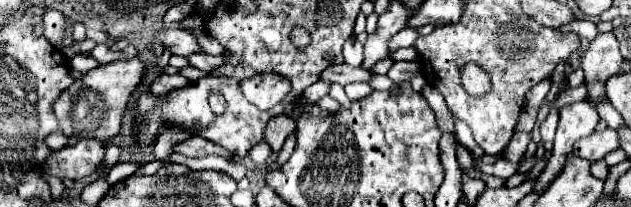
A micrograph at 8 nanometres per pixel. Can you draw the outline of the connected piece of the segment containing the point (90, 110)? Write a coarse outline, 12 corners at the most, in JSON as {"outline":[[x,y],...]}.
{"outline":[[140,58],[100,64],[54,102],[66,136],[110,140],[142,86]]}

